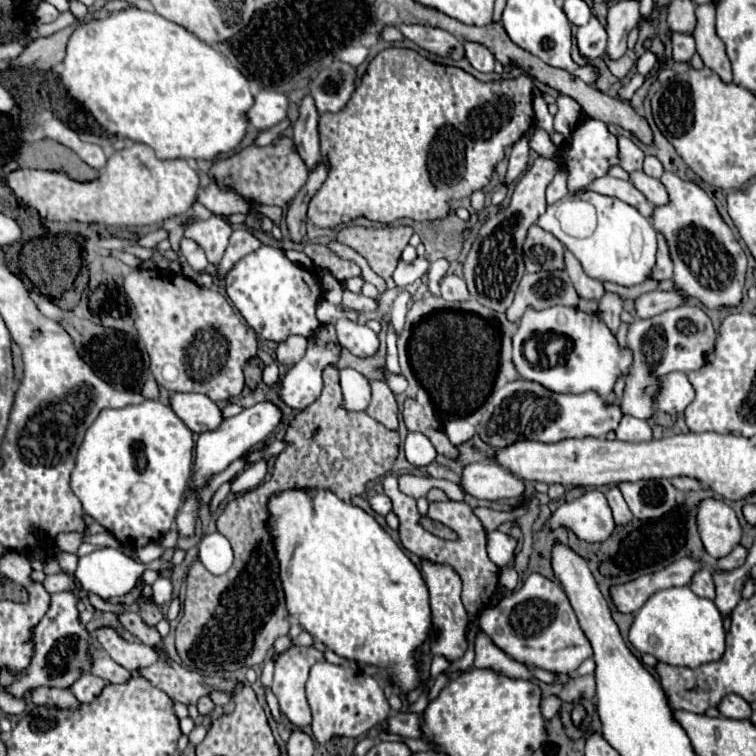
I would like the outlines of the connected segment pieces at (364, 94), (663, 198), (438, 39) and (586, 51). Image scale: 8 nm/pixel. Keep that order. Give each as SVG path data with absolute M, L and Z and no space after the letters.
M386 48L382 50L368 66L366 74L362 76L356 92L352 94L352 100L342 108L342 112L324 112L320 114L320 152L326 154L328 160L328 178L322 184L322 188L314 194L308 206L308 218L320 226L320 228L336 228L340 224L348 224L350 220L356 220L360 216L380 222L380 224L392 224L400 218L412 218L412 220L436 220L444 218L448 214L448 202L468 198L474 190L484 188L490 182L490 176L496 168L496 164L504 158L504 152L508 146L512 146L524 132L528 132L534 126L534 110L532 110L532 76L520 74L518 78L508 80L494 80L494 82L480 82L472 74L464 72L456 66L444 66L436 64L424 56L420 56L416 50L410 48Z
M632 172L630 174L632 184L654 204L654 206L664 206L670 202L668 192L664 188L664 184L652 176L646 176L644 172Z
M402 24L400 32L418 44L420 48L440 54L440 56L452 56L454 60L464 58L464 48L456 36L442 28L432 28L432 26L420 26L420 24Z
M592 14L590 22L588 22L586 26L580 26L580 28L578 28L576 40L578 40L580 52L582 52L586 58L602 56L602 52L606 50L606 44L608 44L608 34L606 34L606 28L604 28L604 24L598 20L596 14Z

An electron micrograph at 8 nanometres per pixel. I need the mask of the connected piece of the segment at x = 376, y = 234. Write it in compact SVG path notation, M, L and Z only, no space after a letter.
M348 226L340 230L338 240L346 246L352 246L368 262L374 262L374 272L384 280L392 278L402 250L408 246L412 228L408 226L388 226L388 228L362 228Z

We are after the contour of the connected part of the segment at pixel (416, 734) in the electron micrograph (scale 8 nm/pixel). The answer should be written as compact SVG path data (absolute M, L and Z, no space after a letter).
M394 712L386 720L386 732L404 738L422 738L420 716L414 712Z

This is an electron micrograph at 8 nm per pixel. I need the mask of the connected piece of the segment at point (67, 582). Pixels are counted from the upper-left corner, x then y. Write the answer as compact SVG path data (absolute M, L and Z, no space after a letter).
M52 574L52 576L46 576L44 584L42 584L50 594L56 594L56 592L62 592L66 590L68 586L72 588L72 578L68 578L66 574Z

